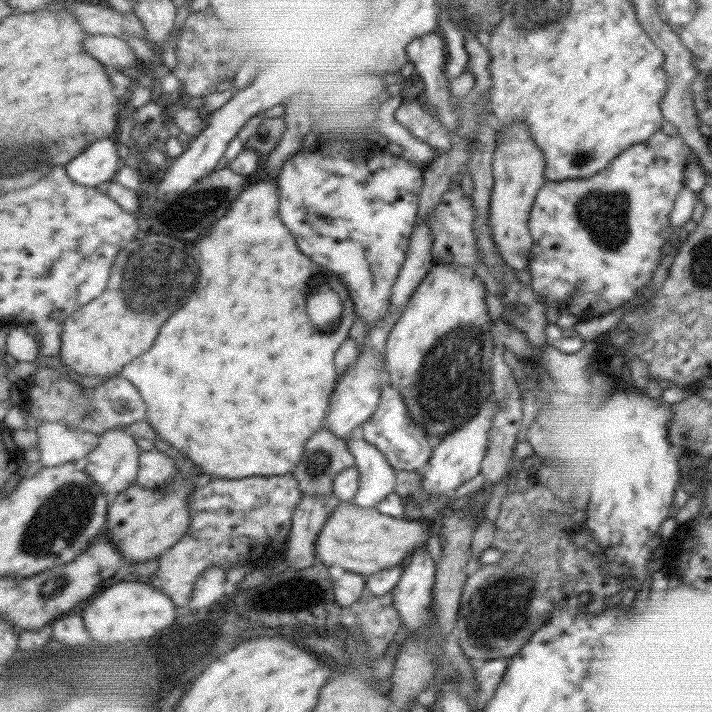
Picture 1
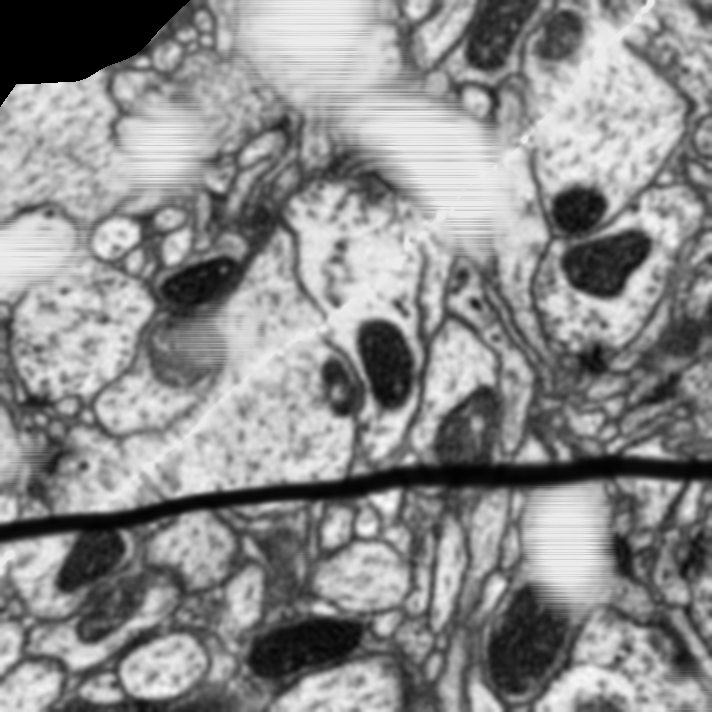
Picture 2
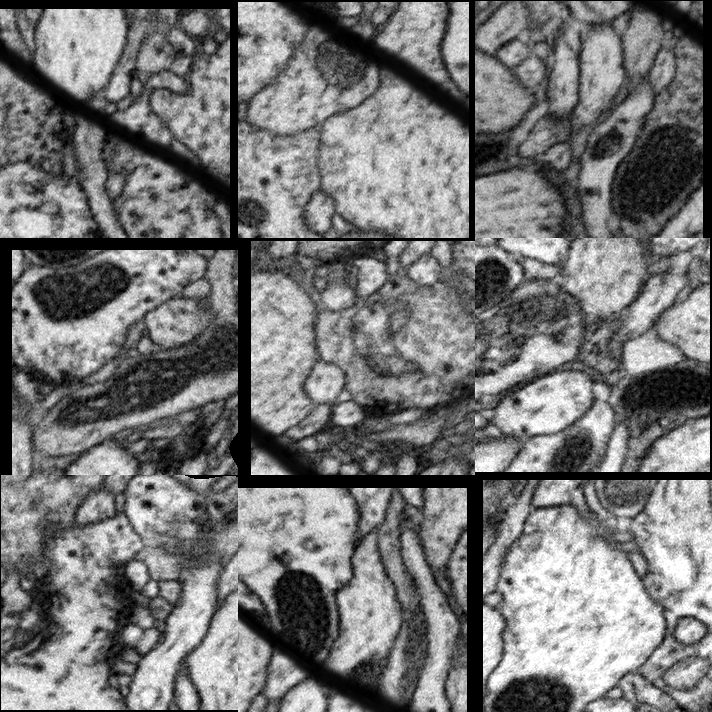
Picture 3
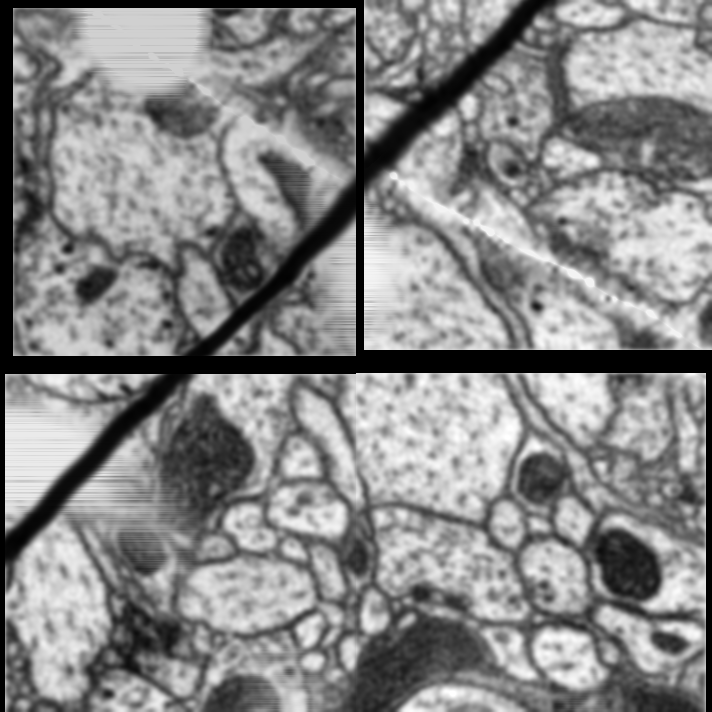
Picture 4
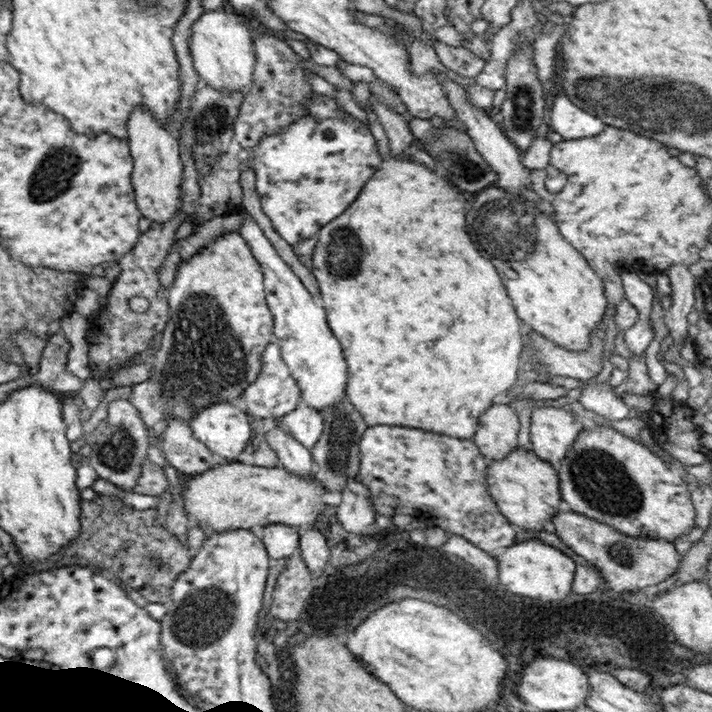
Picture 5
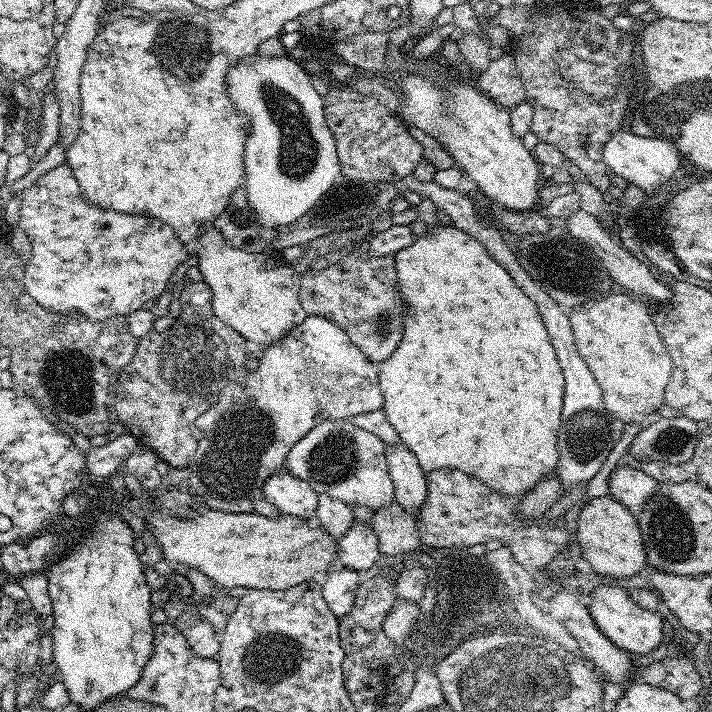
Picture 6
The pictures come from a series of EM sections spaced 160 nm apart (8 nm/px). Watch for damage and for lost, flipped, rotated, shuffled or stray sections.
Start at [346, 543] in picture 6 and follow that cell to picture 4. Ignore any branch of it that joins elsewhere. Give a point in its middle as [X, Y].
[325, 563]

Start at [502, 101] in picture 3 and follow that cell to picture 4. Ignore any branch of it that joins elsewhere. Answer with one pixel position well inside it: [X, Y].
[251, 596]

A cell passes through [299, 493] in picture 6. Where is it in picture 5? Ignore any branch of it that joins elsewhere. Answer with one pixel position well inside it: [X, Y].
[225, 430]

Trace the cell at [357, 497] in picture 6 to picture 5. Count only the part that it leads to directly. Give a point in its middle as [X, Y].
[305, 425]

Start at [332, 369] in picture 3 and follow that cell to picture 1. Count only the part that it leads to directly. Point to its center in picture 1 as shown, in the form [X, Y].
[111, 52]

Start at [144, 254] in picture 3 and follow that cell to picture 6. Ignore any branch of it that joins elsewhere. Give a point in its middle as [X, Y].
[85, 260]

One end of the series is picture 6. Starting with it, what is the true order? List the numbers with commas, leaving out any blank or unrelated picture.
6, 4, 5, 1, 2, 3

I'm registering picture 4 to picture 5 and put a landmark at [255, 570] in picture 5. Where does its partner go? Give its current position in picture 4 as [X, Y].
[287, 660]

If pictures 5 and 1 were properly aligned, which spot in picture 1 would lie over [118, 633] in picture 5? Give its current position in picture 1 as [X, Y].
[537, 687]

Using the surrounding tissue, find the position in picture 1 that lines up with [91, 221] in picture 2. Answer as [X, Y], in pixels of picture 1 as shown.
[75, 145]

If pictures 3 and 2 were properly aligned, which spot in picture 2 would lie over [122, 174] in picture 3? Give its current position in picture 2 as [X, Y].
[700, 598]

